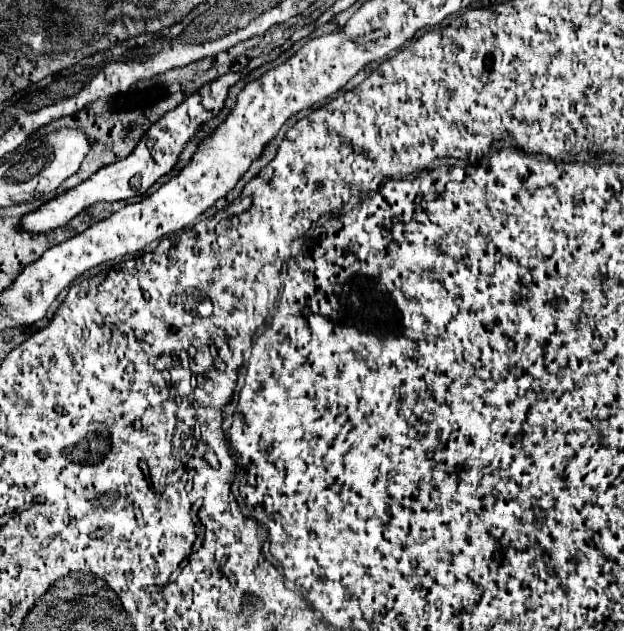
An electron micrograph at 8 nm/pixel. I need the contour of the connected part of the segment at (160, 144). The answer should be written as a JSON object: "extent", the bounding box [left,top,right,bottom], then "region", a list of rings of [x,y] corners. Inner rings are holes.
{"extent":[20,73,242,235],"region":[[[226,73],[218,79],[214,79],[212,83],[206,83],[202,89],[198,89],[196,93],[188,95],[180,107],[168,111],[164,117],[160,117],[148,131],[146,135],[138,141],[136,149],[124,159],[124,161],[116,161],[114,165],[106,165],[102,169],[98,169],[90,179],[82,181],[80,185],[68,189],[66,193],[46,201],[42,207],[38,207],[32,213],[26,213],[20,219],[20,231],[30,233],[30,235],[38,235],[38,233],[46,233],[46,231],[54,231],[58,227],[66,227],[76,215],[80,215],[82,211],[86,211],[88,207],[92,207],[94,203],[100,201],[122,201],[122,199],[130,199],[130,197],[138,197],[144,195],[162,175],[170,173],[170,169],[176,165],[178,155],[182,153],[186,141],[194,135],[194,131],[210,121],[222,107],[226,101],[226,93],[228,87],[234,85],[238,79],[242,79],[242,73]]]}

